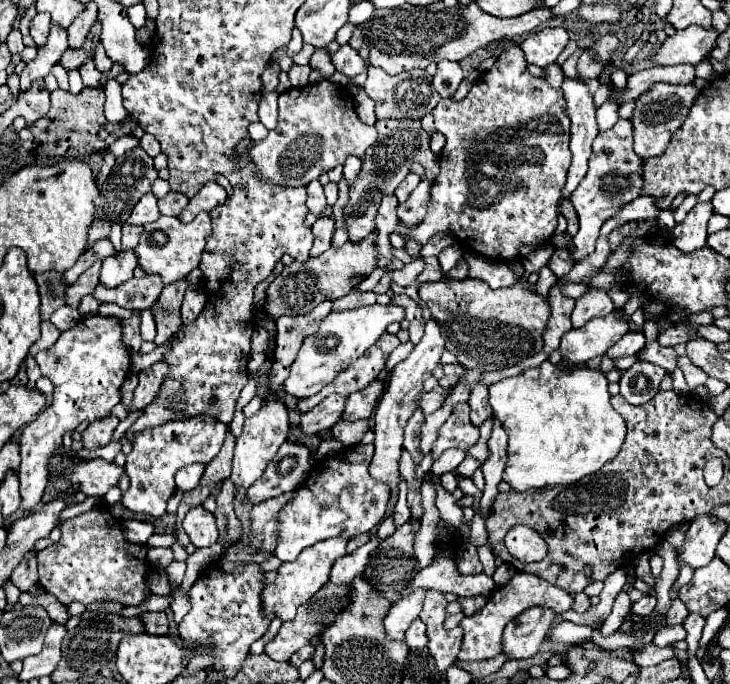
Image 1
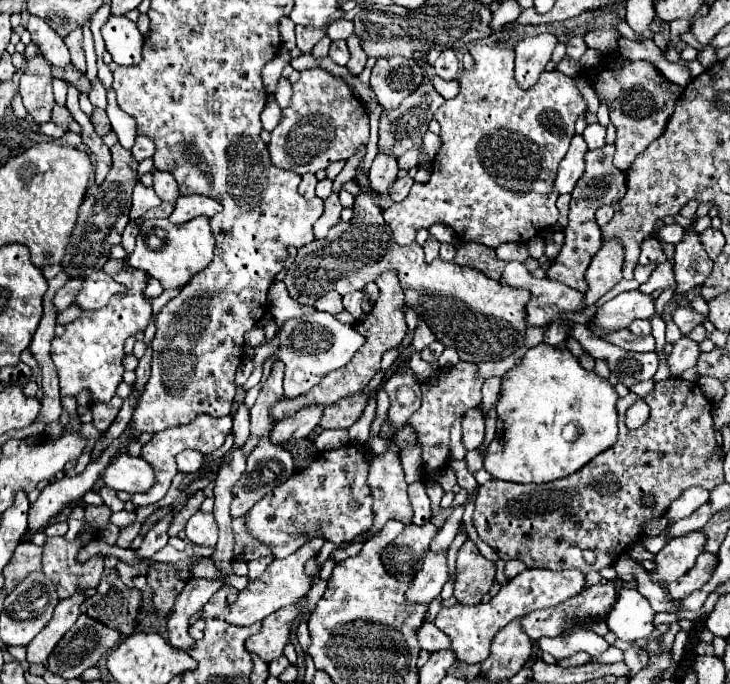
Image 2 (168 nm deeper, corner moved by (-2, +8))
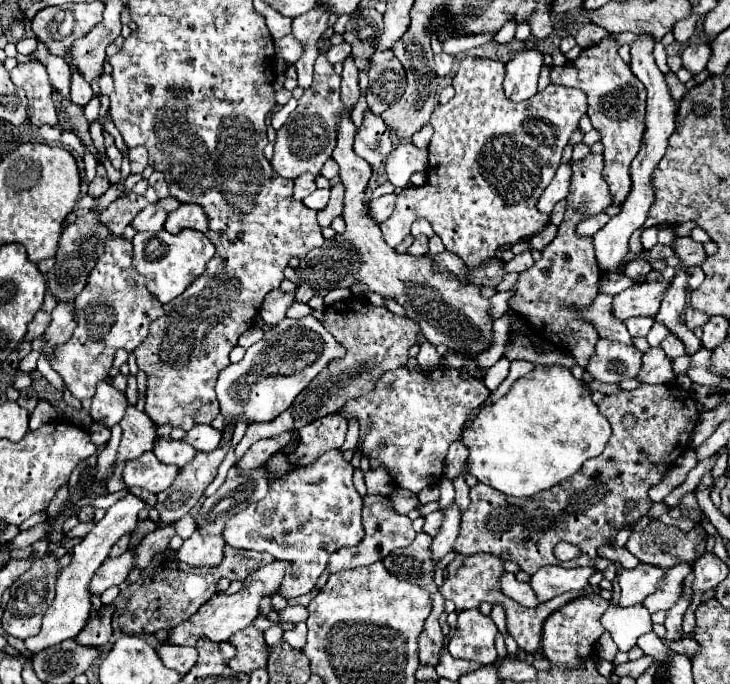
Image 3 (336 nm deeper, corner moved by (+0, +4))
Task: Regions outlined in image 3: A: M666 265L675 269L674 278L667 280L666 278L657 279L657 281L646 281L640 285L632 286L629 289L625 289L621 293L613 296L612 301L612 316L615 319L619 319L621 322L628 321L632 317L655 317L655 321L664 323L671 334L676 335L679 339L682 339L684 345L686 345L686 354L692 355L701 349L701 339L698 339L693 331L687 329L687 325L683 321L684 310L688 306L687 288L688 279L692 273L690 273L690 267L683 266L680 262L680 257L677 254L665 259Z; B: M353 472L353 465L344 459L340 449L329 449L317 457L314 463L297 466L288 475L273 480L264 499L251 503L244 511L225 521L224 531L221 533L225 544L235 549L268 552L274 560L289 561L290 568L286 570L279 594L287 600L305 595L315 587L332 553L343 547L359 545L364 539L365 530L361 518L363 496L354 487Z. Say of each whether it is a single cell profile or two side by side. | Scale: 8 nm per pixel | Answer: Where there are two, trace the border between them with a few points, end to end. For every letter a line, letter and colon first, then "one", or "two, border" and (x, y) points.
A: two, border (671, 280), (663, 293), (655, 316)
B: one

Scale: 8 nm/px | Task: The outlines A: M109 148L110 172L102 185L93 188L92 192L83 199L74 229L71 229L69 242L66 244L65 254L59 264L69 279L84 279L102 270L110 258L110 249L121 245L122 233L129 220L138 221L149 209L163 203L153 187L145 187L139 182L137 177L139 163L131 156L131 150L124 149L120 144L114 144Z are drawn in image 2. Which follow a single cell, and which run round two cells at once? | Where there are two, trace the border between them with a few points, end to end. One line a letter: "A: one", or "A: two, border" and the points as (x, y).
A: two, border (138, 182), (132, 188), (128, 212), (129, 219)

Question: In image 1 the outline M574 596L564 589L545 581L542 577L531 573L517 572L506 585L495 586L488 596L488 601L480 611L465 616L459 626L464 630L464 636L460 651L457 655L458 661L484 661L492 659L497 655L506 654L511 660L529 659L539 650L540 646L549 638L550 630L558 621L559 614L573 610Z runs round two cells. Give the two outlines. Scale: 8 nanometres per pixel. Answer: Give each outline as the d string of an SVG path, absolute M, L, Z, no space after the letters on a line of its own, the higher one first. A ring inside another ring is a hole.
M517 572L506 585L495 586L488 596L488 601L480 611L465 616L459 626L464 630L464 636L460 651L457 655L458 661L484 661L503 654L503 636L508 623L526 609L541 606L554 609L556 614L573 610L574 596L564 589L545 581L542 577L531 573Z
M534 606L512 619L505 628L503 654L511 660L529 659L549 638L550 630L558 621L559 614L554 609Z

